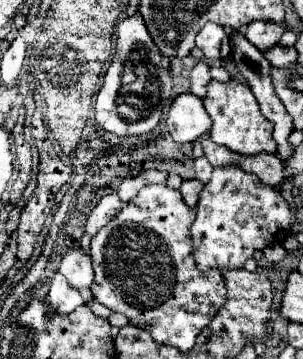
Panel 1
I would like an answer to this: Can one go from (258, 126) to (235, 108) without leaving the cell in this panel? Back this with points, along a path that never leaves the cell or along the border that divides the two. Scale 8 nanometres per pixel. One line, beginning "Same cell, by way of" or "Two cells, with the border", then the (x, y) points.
Same cell, by way of (252, 110)

